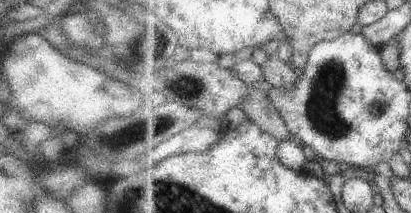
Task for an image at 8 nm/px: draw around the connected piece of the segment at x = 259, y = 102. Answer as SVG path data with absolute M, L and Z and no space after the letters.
M251 86L247 100L242 103L242 109L249 120L256 122L267 134L278 138L282 144L287 139L293 139L293 134L280 110L271 102L268 92Z

